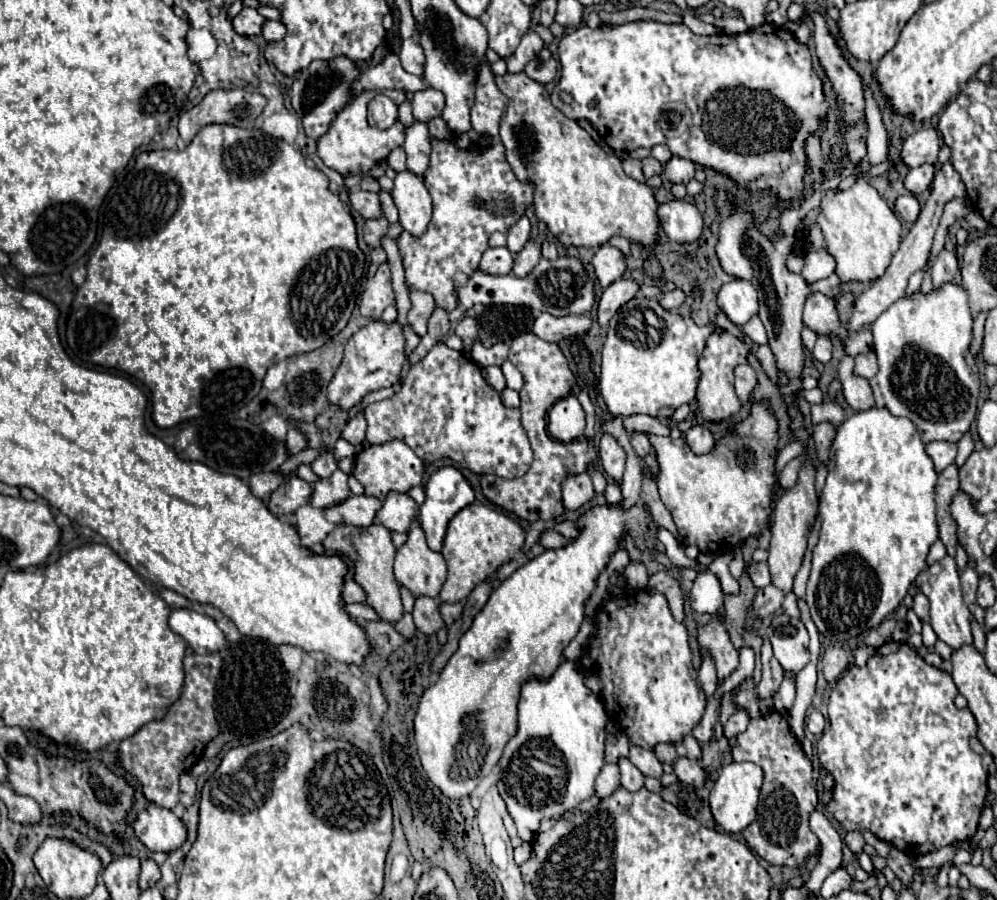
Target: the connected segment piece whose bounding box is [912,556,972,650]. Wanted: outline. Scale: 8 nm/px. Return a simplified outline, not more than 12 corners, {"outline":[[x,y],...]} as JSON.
{"outline":[[952,556],[912,582],[930,602],[930,624],[952,650],[972,644]]}

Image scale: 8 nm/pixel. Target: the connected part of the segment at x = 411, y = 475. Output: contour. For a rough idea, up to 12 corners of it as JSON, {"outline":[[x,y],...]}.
{"outline":[[402,440],[356,454],[368,496],[420,486],[424,464]]}

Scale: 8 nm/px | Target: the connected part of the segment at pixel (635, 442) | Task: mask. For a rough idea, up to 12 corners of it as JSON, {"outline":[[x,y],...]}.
{"outline":[[632,432],[630,444],[640,458],[652,450],[644,432]]}

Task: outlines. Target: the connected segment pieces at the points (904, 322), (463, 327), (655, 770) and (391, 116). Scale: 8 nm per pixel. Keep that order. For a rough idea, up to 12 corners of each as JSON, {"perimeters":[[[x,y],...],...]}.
{"perimeters":[[[956,282],[870,324],[876,406],[958,442],[980,378]],[[464,316],[454,332],[464,342],[464,354],[470,358],[476,336],[476,320]],[[630,746],[628,760],[654,778],[662,776],[662,764],[652,750]],[[384,94],[368,104],[368,123],[380,130],[398,120],[398,106]]]}

